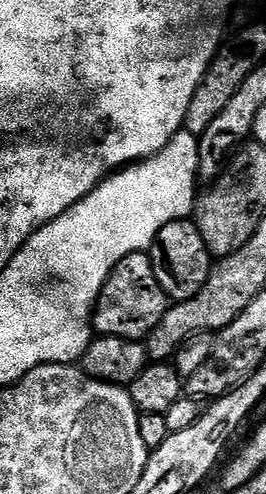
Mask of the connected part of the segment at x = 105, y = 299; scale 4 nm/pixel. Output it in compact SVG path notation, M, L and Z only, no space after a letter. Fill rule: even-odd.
M148 252L127 255L109 273L107 283L93 308L93 332L103 337L122 337L128 341L144 342L150 331L163 319L171 302L153 270Z

